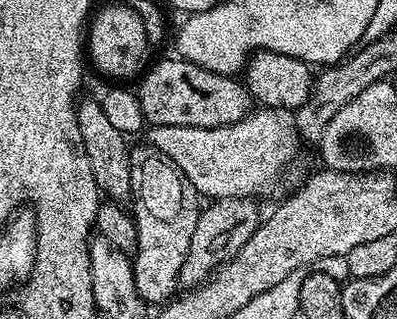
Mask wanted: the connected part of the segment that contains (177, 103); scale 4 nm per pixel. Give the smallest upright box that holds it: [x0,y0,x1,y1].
[136,56,250,128]

